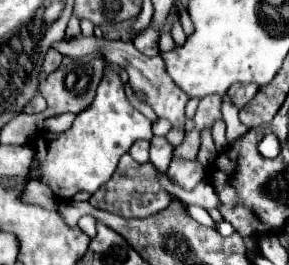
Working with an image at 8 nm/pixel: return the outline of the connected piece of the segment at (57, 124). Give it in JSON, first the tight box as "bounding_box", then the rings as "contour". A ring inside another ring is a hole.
{"bounding_box":[45,114,75,134],"contour":[[[61,114],[61,116],[47,118],[47,120],[45,120],[45,130],[47,130],[47,132],[61,134],[61,132],[69,130],[69,126],[73,124],[73,120],[75,120],[75,114]]]}

